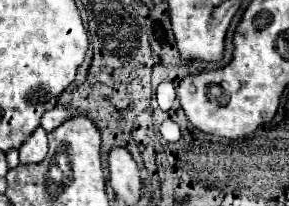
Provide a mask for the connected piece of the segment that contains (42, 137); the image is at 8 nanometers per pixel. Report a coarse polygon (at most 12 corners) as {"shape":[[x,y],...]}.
{"shape":[[39,126],[21,144],[21,164],[47,156],[47,132]]}

